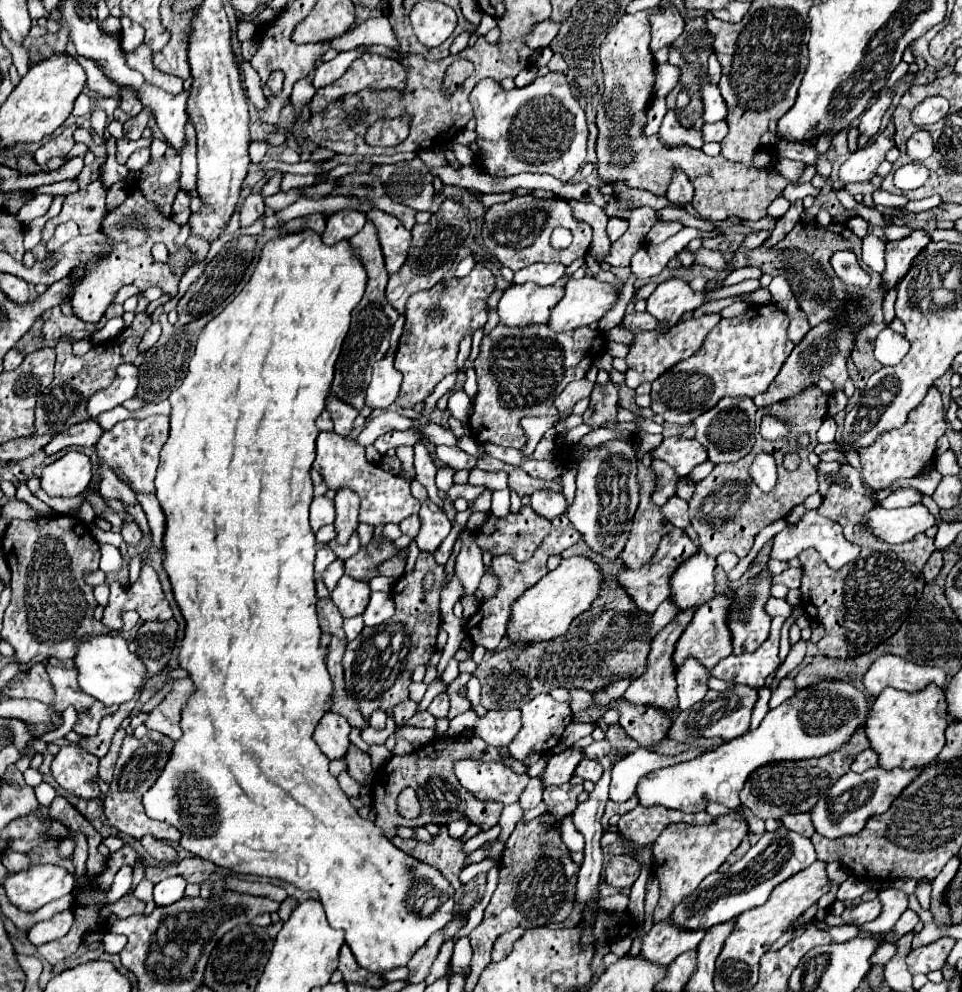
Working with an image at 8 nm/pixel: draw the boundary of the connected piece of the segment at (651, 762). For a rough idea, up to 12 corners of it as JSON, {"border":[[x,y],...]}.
{"border":[[645,747],[625,755],[611,769],[609,799],[635,795],[639,779],[655,769],[705,753],[689,749],[663,757]]}

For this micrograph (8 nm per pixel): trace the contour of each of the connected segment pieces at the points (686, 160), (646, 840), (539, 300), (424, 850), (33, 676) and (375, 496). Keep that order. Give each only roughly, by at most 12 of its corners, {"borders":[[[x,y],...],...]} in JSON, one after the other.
{"borders":[[[651,11],[601,43],[599,177],[665,195],[687,173],[703,219],[759,221],[787,181],[643,137]],[[637,805],[621,815],[619,831],[651,845],[671,823],[703,825],[707,811],[685,815],[663,805]],[[567,277],[549,287],[511,285],[497,305],[499,323],[523,327],[545,323],[563,297]],[[447,825],[431,843],[395,835],[391,843],[407,855],[443,871],[457,891],[465,887],[465,841]],[[35,663],[23,683],[7,683],[7,697],[37,699],[53,703],[51,685],[45,663]],[[319,433],[313,469],[359,495],[359,523],[419,511],[409,481],[365,459],[356,439]]]}

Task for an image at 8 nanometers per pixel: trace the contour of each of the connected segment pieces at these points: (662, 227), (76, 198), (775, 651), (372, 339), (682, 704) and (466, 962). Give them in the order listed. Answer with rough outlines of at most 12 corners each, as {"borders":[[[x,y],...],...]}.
{"borders":[[[658,221],[646,235],[650,244],[659,244],[684,225]],[[100,178],[67,195],[61,213],[45,223],[41,241],[55,227],[75,221],[81,235],[97,233],[108,189]],[[783,617],[755,653],[729,655],[711,669],[755,689],[781,665]],[[375,225],[351,237],[369,283],[331,391],[355,409],[371,363],[389,351],[399,311],[385,299],[389,273]],[[695,657],[677,671],[679,709],[709,691],[709,669]],[[460,938],[451,966],[459,972],[470,965],[473,956],[469,938]]]}

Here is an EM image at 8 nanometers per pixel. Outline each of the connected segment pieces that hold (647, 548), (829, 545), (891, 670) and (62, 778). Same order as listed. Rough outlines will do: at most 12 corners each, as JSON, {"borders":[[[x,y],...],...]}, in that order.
{"borders":[[[639,463],[639,507],[621,553],[633,571],[651,563],[673,529],[649,501],[651,467]],[[807,511],[775,535],[771,559],[815,547],[831,569],[859,557],[839,523]],[[881,655],[863,675],[867,693],[885,687],[943,687],[945,671]],[[79,745],[53,757],[55,781],[83,797],[99,797],[99,757]]]}

